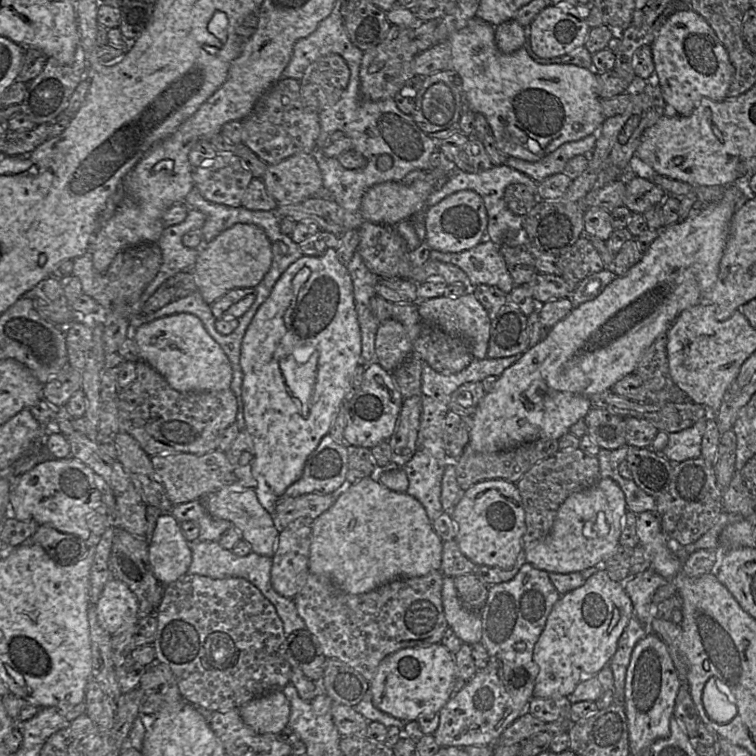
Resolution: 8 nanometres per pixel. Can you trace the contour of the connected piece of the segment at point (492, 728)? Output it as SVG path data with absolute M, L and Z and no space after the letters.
M527 562L523 563L511 580L489 586L486 603L480 610L482 620L480 642L488 653L488 665L483 669L478 669L462 690L452 696L439 711L439 726L433 736L440 747L495 745L501 733L509 725L528 713L528 705L533 698L535 678L538 673L538 667L533 660L533 649L545 627L552 607L560 597L548 573Z

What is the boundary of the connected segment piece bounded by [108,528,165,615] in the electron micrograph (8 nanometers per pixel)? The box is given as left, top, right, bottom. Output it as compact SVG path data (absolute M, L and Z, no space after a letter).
M116 528L108 562L112 577L127 584L136 595L142 615L155 614L165 588L154 575L149 561L148 546L149 543L145 538L136 537L125 529Z

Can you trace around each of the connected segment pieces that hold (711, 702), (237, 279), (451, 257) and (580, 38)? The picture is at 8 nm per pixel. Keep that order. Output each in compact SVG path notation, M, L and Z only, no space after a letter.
M716 678L706 682L702 700L708 716L718 723L728 723L737 714L737 706L733 703L729 688Z
M236 224L199 249L193 272L197 290L209 305L233 289L255 288L272 263L271 242L264 230L254 225Z
M485 237L475 247L459 253L432 250L430 259L459 267L467 275L471 289L488 285L508 295L516 285L508 272L500 247Z
M577 7L545 8L530 25L532 52L544 59L567 55L585 46L590 27L586 18L590 8Z

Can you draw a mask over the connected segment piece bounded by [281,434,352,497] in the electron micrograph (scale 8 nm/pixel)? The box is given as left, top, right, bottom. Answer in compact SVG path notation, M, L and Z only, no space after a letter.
M329 434L325 435L308 457L301 477L281 497L305 494L331 494L337 497L346 485L352 485L346 481L347 446L337 443Z

